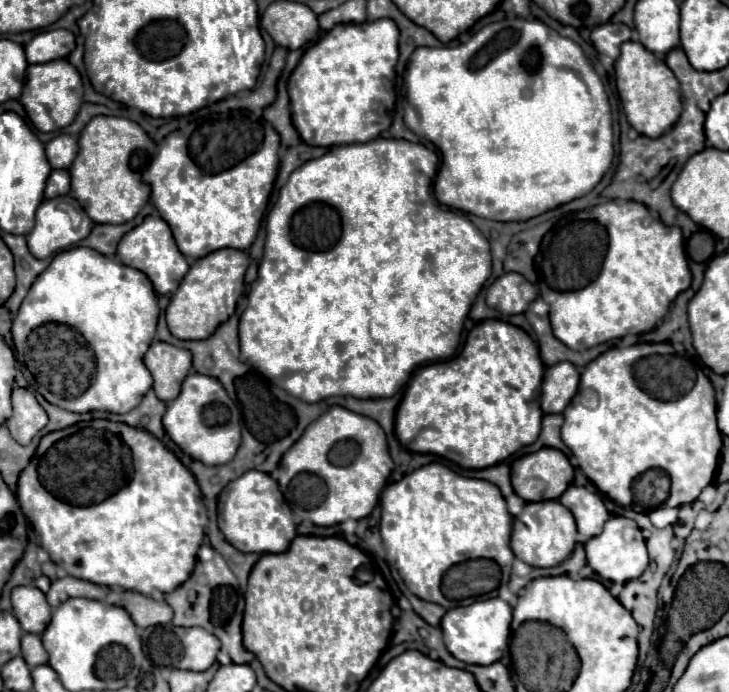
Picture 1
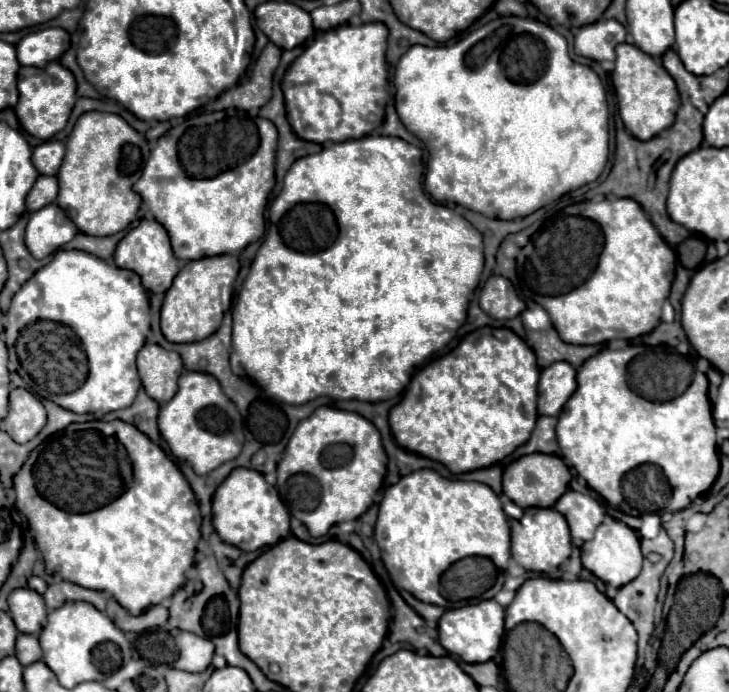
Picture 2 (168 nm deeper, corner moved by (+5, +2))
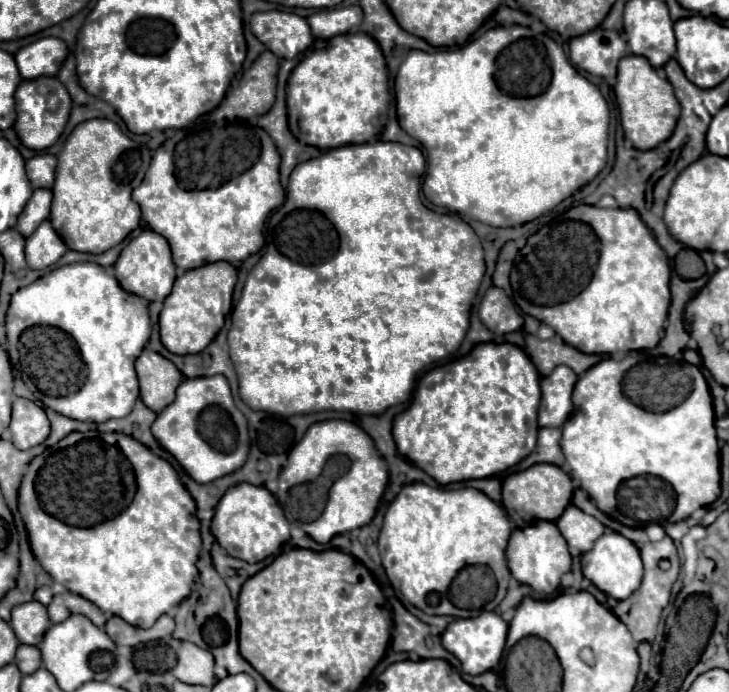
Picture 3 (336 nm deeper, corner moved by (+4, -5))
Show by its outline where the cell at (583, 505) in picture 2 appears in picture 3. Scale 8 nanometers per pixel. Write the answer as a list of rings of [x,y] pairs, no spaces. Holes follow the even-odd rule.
[[[568,505],[566,513],[556,521],[560,533],[568,541],[572,557],[582,555],[594,547],[594,541],[604,533],[604,525],[580,511],[576,505]]]

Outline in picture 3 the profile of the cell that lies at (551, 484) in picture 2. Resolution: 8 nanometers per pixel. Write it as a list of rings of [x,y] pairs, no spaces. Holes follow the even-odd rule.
[[[532,465],[526,471],[512,473],[502,483],[502,505],[506,513],[514,519],[518,527],[526,527],[532,521],[554,521],[558,519],[564,509],[570,505],[572,499],[572,479],[556,465]]]

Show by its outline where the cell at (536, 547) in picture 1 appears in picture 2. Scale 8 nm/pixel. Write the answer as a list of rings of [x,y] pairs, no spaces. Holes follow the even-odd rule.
[[[525,508],[521,520],[510,519],[511,554],[525,570],[549,572],[563,564],[571,554],[571,534],[565,516],[553,508]]]

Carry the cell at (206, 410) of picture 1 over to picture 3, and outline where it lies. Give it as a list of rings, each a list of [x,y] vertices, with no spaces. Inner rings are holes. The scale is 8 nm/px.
[[[224,375],[184,379],[176,391],[176,399],[158,413],[152,433],[196,483],[210,483],[238,471],[250,451],[248,419],[234,405]]]

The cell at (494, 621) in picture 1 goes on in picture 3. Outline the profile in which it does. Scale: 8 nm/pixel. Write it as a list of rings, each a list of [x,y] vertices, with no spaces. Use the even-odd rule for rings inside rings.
[[[482,611],[476,617],[452,621],[446,627],[446,631],[442,633],[442,645],[446,651],[450,651],[462,663],[464,673],[480,675],[480,673],[492,671],[500,665],[504,643],[506,643],[506,631],[508,631],[508,623],[504,623],[504,619],[500,615]]]

